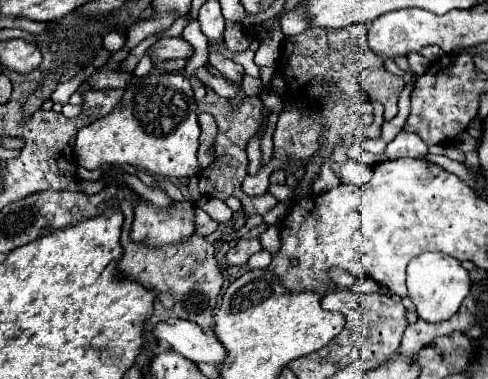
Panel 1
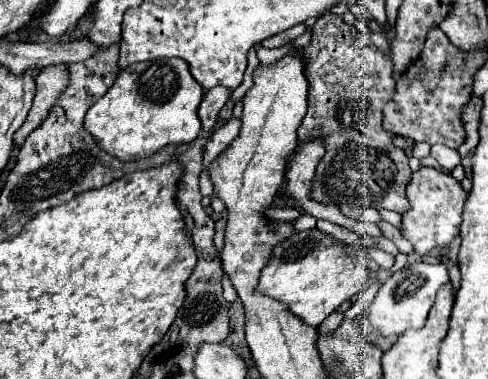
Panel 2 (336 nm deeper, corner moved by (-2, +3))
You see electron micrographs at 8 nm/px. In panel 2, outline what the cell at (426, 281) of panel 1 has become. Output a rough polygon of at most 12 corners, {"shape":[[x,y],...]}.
{"shape":[[444,263],[394,271],[368,309],[370,331],[422,329]]}

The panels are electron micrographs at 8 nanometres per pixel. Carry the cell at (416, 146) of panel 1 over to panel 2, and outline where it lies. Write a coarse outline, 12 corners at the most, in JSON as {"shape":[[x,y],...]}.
{"shape":[[432,145],[430,155],[444,167],[454,169],[460,163],[456,149]]}

